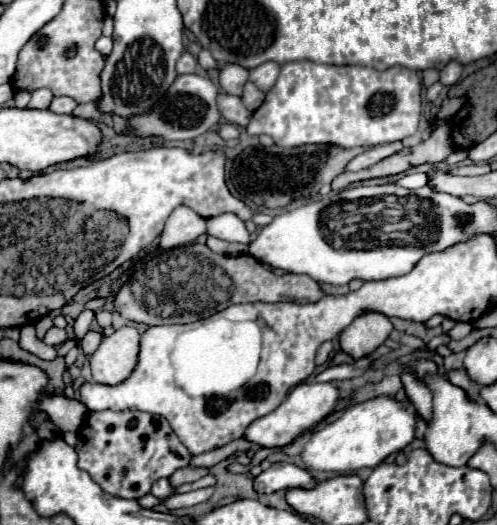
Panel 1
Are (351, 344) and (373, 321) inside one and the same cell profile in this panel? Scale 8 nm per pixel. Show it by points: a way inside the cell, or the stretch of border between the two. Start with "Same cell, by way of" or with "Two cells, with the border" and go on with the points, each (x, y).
Same cell, by way of (368, 335)

